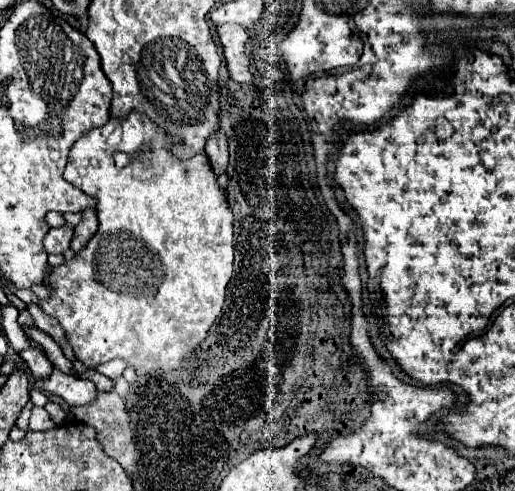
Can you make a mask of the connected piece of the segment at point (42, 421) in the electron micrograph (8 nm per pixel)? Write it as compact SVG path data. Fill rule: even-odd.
M35 407L33 413L31 413L29 429L33 429L33 431L47 431L47 429L51 429L51 427L55 427L55 423L53 423L51 417L47 415L47 411Z

